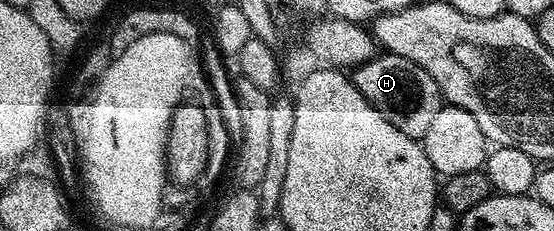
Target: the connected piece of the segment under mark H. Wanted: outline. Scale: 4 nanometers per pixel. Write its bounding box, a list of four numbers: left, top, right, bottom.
[352,52,444,140]

